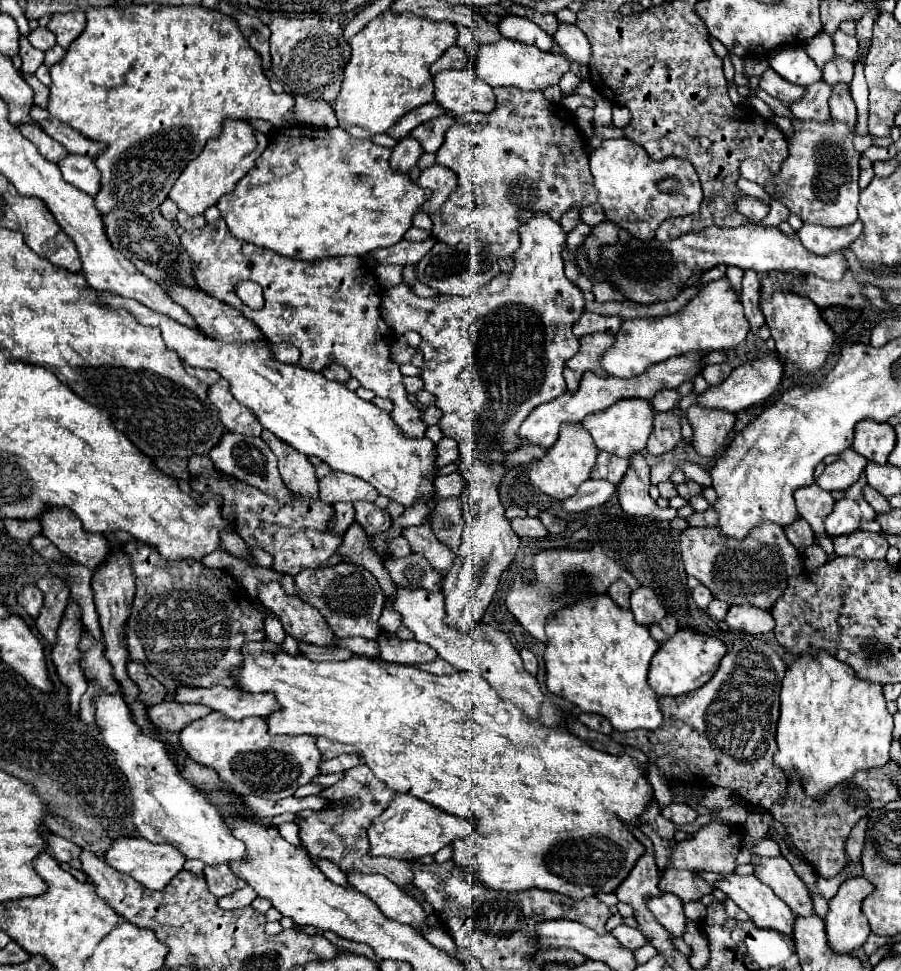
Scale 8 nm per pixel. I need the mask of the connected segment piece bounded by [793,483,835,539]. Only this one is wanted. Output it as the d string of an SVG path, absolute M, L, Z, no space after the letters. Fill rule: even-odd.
M813 483L811 487L801 487L793 493L795 497L795 505L797 505L797 513L799 517L803 517L813 533L815 533L815 539L821 539L825 533L825 527L823 527L823 521L825 517L833 511L833 497L829 491L821 489L817 483Z

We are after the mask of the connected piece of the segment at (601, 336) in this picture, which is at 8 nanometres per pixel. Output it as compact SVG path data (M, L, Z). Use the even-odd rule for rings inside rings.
M591 333L581 337L581 349L573 359L567 361L567 367L565 367L565 383L571 393L577 391L579 379L585 371L601 371L601 375L605 375L599 361L601 361L601 355L613 343L615 343L615 337L607 333Z

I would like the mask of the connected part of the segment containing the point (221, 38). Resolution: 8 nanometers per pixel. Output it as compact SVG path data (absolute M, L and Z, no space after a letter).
M151 3L151 5L131 5L131 7L125 7L125 9L119 9L119 7L105 7L105 9L91 7L91 9L87 9L87 27L81 33L81 37L77 37L69 45L65 57L51 67L51 81L53 83L51 83L51 97L49 97L47 111L53 117L57 117L63 123L67 123L73 129L77 129L79 133L83 133L85 137L109 145L107 151L101 153L95 159L95 165L97 165L97 169L101 173L101 191L95 197L95 207L101 213L109 213L113 207L135 209L135 211L139 211L143 215L155 211L165 201L167 193L171 191L173 183L183 173L187 163L191 159L195 159L203 151L205 141L213 139L213 137L217 137L221 133L221 123L225 119L265 119L277 129L295 125L295 119L293 119L295 99L291 95L275 95L271 91L269 79L265 77L263 67L261 67L261 55L247 43L245 35L239 29L239 23L233 17L223 15L219 9L207 9L203 5L171 7L171 5Z

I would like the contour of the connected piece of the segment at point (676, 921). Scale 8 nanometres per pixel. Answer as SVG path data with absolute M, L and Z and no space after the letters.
M663 893L661 897L653 897L647 901L649 911L655 915L655 919L673 935L683 937L685 933L685 913L683 913L683 901L673 893Z

